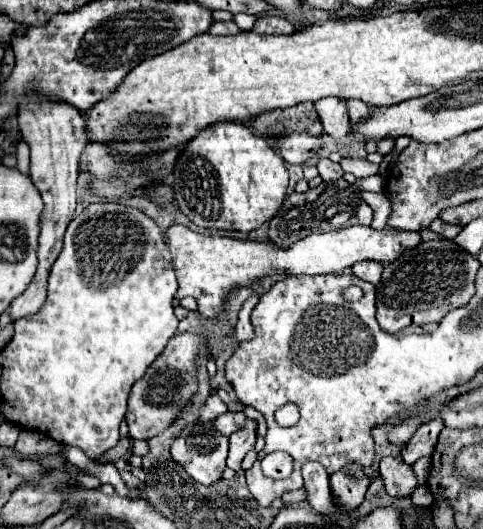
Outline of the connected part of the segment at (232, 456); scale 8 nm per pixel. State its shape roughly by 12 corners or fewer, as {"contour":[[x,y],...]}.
{"contour":[[256,422],[230,436],[226,466],[240,470],[244,456],[254,448]]}

